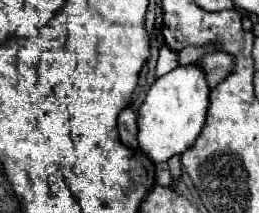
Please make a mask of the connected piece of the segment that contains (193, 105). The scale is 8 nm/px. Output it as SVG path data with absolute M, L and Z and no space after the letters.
M195 64L177 66L173 72L157 78L155 84L147 92L145 102L137 110L137 128L139 128L137 142L139 142L139 150L145 152L155 164L167 162L171 156L181 156L197 140L197 136L199 136L199 132L201 132L201 128L205 124L207 106L209 106L209 86L205 84L205 74L201 74L201 70Z

